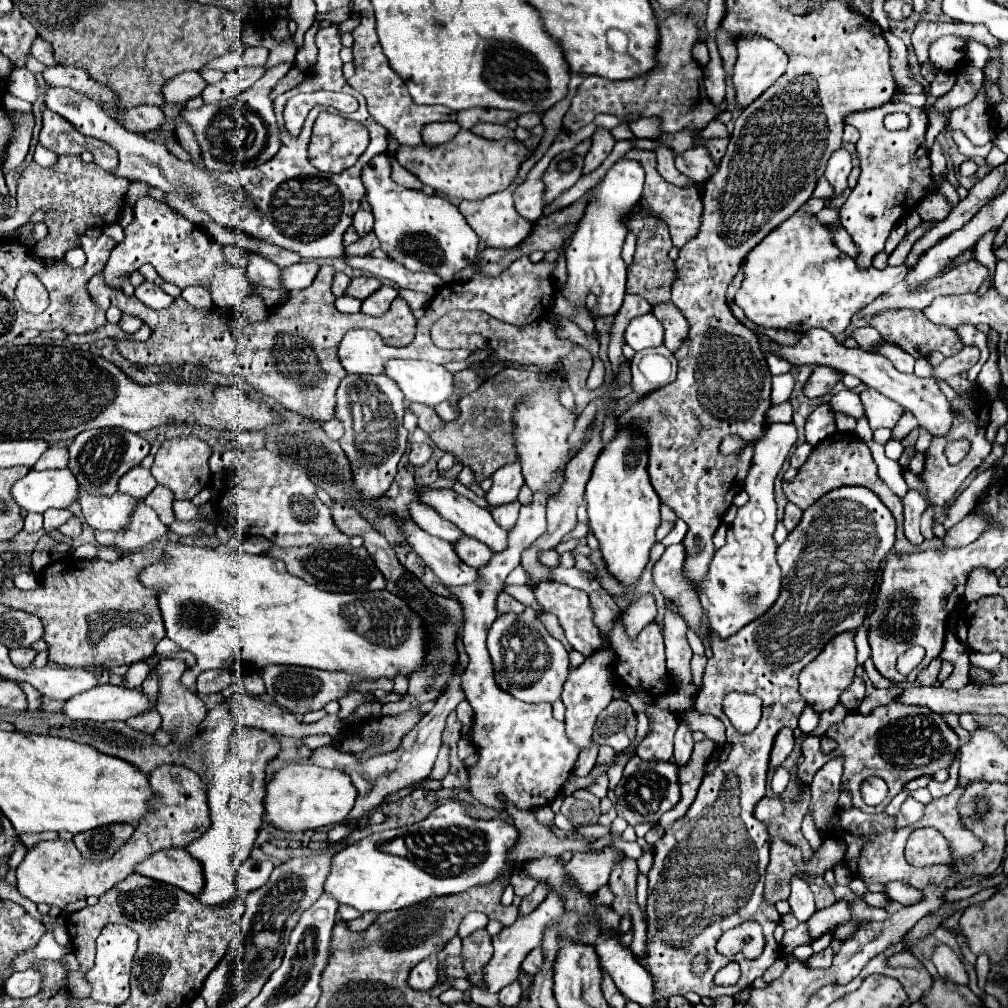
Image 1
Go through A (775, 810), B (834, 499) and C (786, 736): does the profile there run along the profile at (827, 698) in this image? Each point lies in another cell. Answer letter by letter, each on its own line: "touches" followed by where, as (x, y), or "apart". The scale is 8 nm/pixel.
A: apart
B: touches (812, 660)
C: apart

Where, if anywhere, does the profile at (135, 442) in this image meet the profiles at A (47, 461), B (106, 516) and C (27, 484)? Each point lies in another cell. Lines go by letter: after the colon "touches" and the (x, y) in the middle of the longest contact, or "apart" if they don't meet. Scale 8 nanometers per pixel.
A: touches (69, 457)
B: touches (95, 493)
C: touches (74, 476)

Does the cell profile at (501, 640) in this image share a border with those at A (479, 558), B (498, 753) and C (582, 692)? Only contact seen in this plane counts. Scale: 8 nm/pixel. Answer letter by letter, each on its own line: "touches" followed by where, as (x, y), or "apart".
A: apart
B: touches (494, 673)
C: touches (564, 683)

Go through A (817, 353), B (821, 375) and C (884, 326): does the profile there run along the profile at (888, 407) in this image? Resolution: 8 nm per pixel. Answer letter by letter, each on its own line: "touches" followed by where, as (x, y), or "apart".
A: touches (887, 397)
B: apart
C: apart

